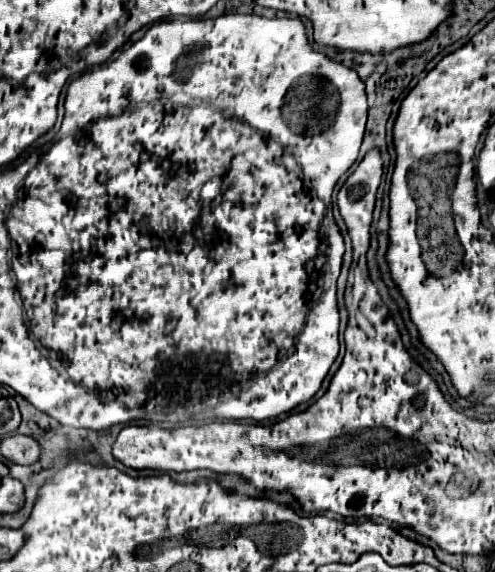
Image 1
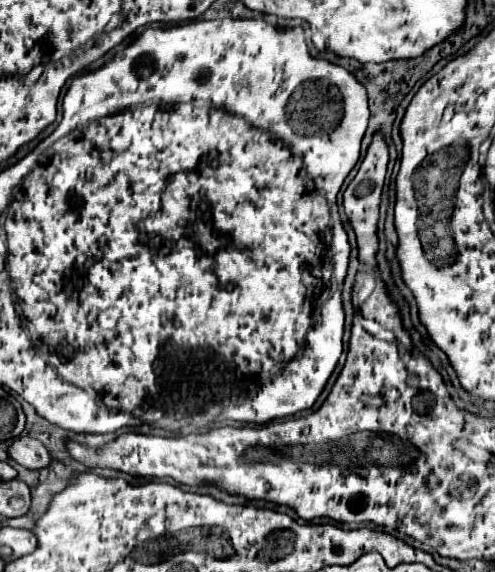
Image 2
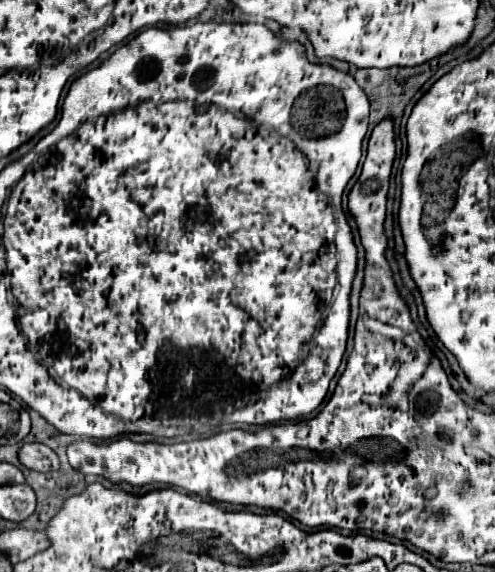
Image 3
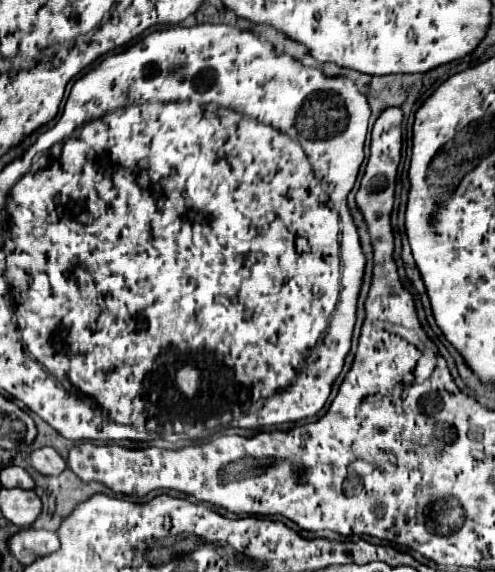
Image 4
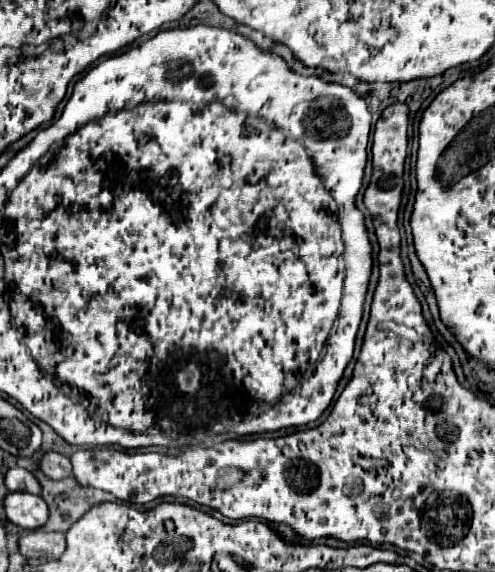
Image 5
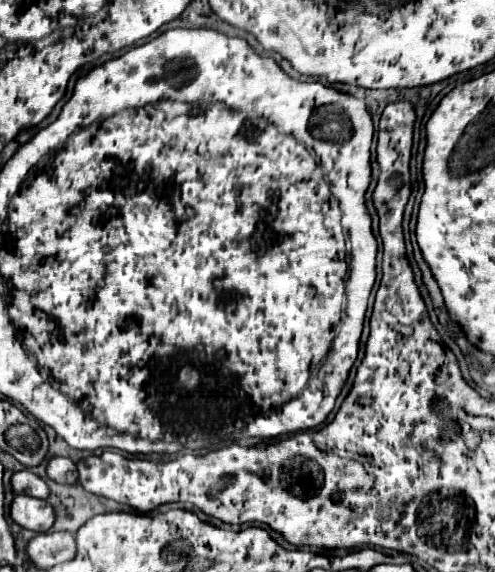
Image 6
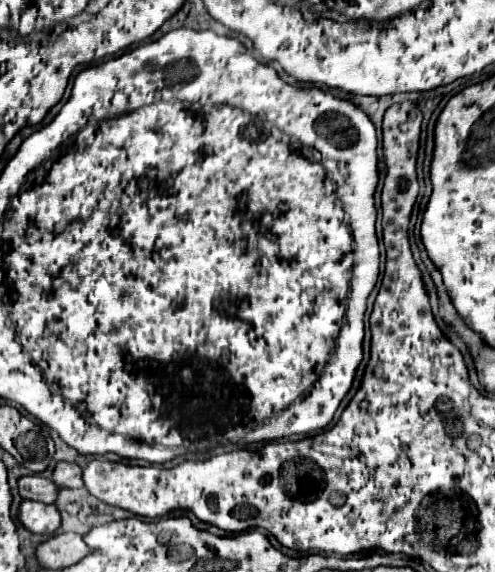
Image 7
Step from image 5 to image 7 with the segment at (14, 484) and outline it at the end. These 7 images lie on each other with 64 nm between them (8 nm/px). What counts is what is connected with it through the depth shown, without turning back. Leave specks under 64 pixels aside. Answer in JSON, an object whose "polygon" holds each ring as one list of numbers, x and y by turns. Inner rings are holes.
{"polygon":[[38,474,32,476,22,476,18,478,18,492,22,498,30,498,30,500,38,500,44,504,54,504,56,500,56,484,52,480,46,480]]}

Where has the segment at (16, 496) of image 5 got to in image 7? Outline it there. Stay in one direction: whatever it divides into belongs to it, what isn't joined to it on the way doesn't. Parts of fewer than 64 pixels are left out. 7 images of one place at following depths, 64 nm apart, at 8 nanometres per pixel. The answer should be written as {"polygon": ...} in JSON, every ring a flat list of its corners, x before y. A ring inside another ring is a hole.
{"polygon":[[22,500,18,508,18,520,34,534,52,534,60,526,60,514,54,504,42,504,36,500]]}

